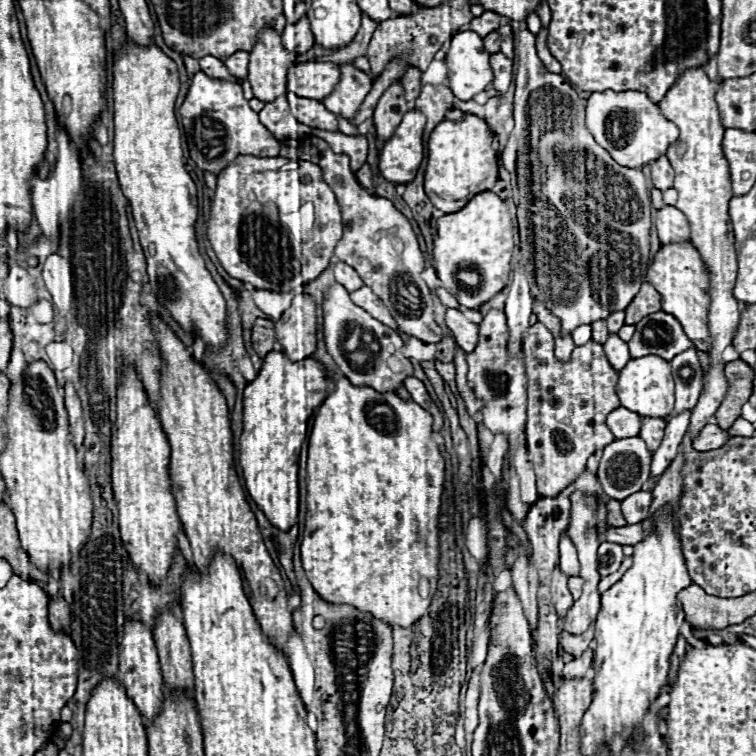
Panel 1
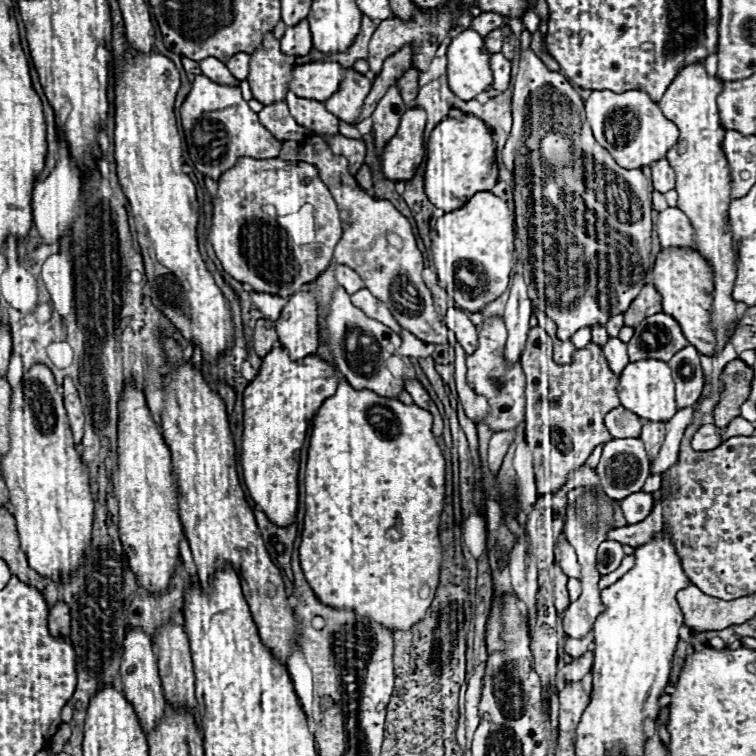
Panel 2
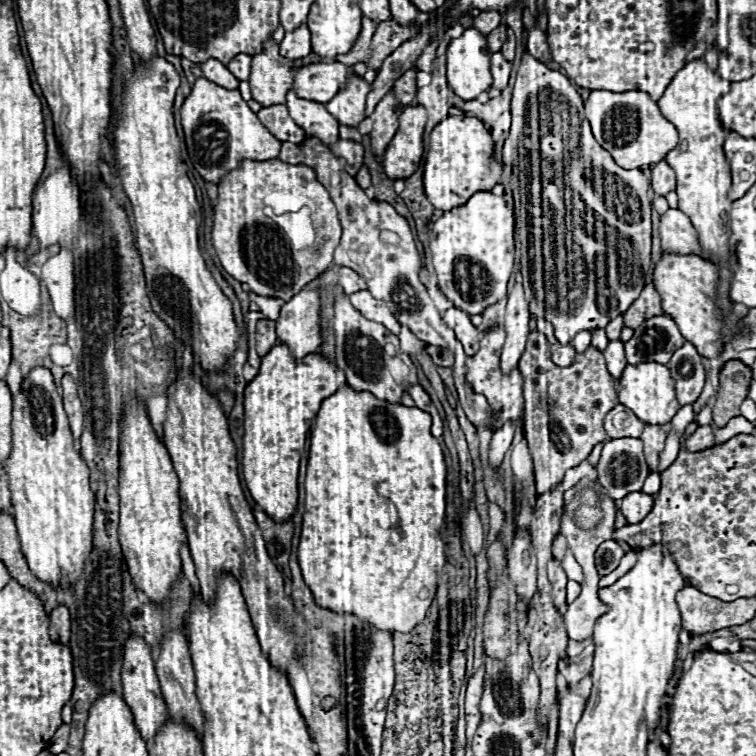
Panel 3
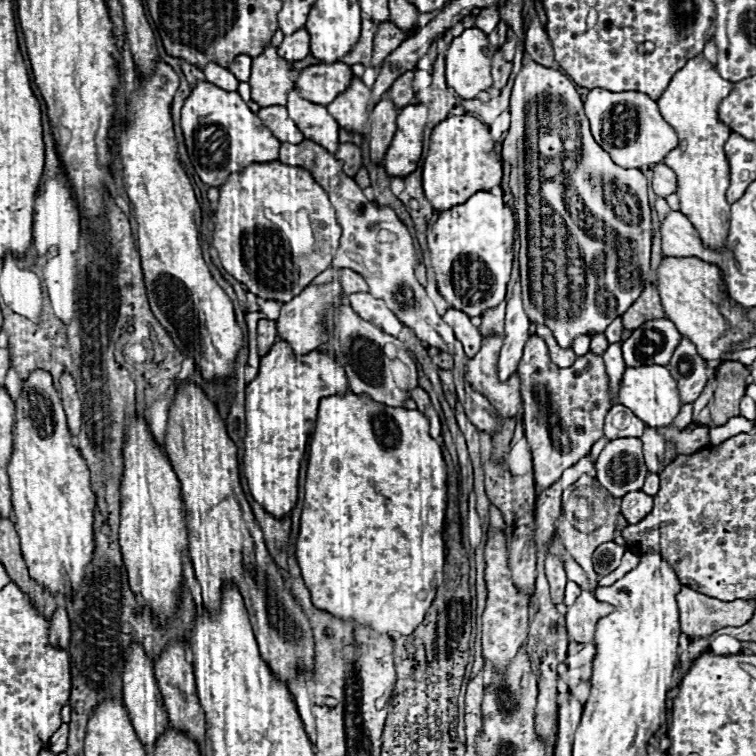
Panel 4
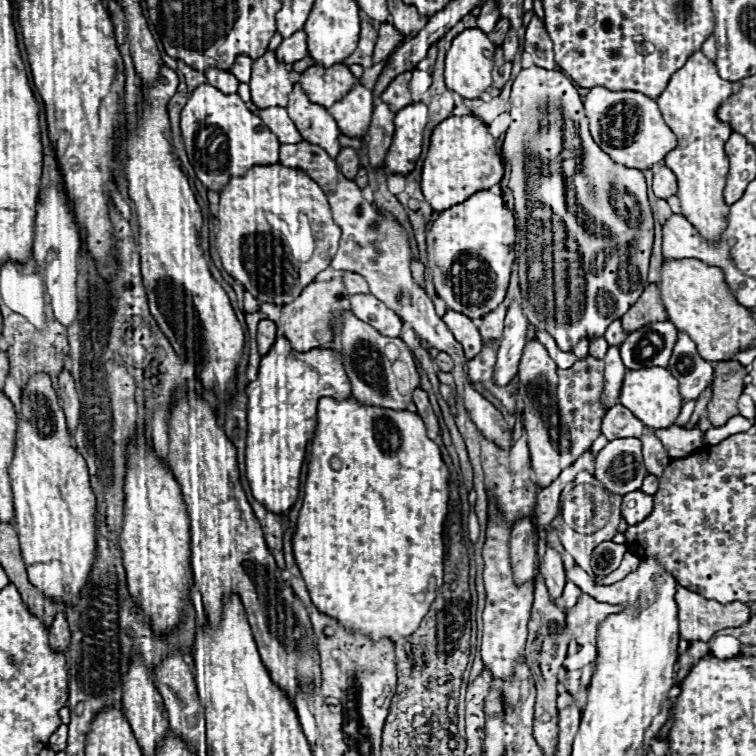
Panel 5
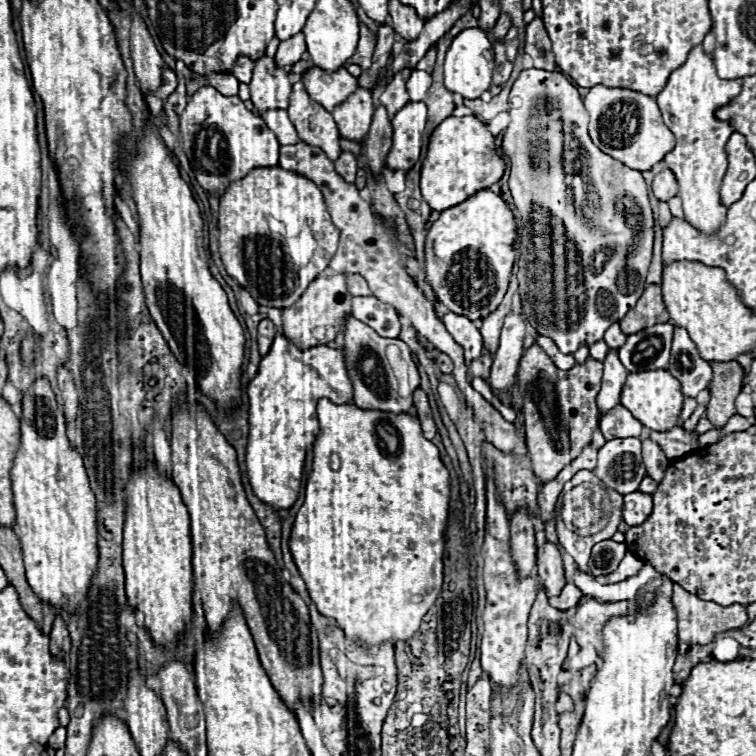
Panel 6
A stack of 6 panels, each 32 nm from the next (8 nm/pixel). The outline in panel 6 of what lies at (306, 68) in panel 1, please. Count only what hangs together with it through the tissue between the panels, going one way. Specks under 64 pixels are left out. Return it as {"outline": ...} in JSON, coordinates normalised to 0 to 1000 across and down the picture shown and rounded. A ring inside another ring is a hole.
{"outline":[[[410,90],[402,98],[402,114],[413,132],[439,148],[447,138],[458,135],[471,122],[474,106],[460,98],[458,90],[447,90],[444,95]]]}

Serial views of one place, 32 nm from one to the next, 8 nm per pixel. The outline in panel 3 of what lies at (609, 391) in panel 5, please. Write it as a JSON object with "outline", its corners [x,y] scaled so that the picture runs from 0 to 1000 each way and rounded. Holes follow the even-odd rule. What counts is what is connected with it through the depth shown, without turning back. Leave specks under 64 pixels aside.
{"outline":[[[812,450],[812,452],[804,455],[804,460],[796,468],[799,468],[799,476],[802,476],[802,484],[804,484],[804,492],[807,492],[810,503],[817,505],[820,497],[823,497],[823,487],[828,487],[825,455],[820,450]]]}

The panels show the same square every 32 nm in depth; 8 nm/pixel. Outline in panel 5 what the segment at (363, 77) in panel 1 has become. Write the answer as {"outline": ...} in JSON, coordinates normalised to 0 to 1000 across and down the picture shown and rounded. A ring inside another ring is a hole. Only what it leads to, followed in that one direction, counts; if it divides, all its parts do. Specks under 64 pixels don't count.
{"outline":[[[476,108],[468,111],[468,116],[437,143],[437,151],[447,161],[447,169],[455,180],[463,183],[481,183],[489,156],[492,156],[492,119],[481,116]]]}

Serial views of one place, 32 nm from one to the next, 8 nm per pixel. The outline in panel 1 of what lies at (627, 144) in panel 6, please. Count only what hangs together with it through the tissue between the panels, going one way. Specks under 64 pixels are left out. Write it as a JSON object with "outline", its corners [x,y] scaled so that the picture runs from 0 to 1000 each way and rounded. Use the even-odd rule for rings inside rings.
{"outline":[[[839,119],[783,122],[775,138],[775,167],[786,185],[828,222],[844,222],[870,212],[870,206],[878,206],[884,193],[897,185],[897,169],[876,153],[870,138],[865,138],[852,122]]]}

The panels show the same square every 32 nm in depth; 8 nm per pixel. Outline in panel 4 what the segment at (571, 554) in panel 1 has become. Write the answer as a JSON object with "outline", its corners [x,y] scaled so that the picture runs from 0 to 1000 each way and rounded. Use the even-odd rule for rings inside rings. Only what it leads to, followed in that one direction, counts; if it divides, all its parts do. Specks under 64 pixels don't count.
{"outline":[[[754,741],[754,743],[746,749],[746,753],[753,769],[758,769],[763,771],[769,779],[774,779],[774,774],[776,774],[776,763],[774,763],[774,757],[766,746],[762,746],[759,741]]]}

